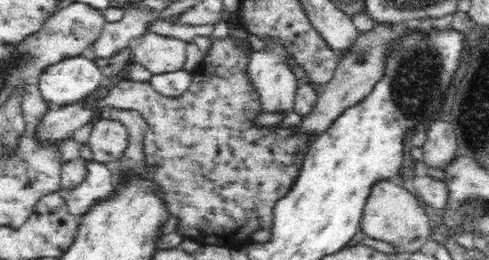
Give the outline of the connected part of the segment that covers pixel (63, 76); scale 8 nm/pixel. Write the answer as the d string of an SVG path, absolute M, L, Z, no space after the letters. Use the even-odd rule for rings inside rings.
M88 54L61 60L40 76L39 89L44 99L64 106L86 98L102 84L102 73Z

